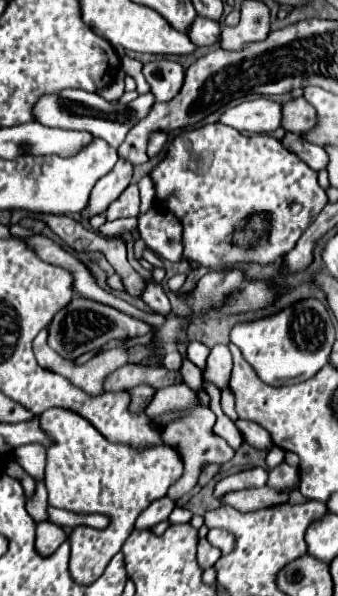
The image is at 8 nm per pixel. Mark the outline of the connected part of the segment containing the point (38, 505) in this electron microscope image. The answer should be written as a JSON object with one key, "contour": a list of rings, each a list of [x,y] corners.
{"contour":[[[37,481],[34,497],[32,497],[30,501],[26,501],[26,509],[28,509],[28,513],[34,517],[34,521],[48,519],[48,515],[46,515],[46,505],[48,505],[47,499],[48,494],[44,481]]]}

